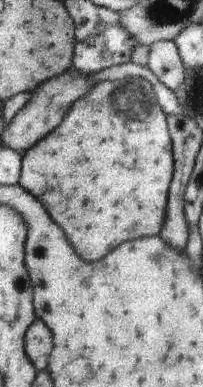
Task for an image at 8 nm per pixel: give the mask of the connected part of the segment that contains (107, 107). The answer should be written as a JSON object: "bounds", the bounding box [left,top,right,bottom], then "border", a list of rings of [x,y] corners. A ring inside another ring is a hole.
{"bounds":[21,80,176,262],"border":[[[104,80],[96,83],[86,97],[76,101],[67,119],[55,132],[25,154],[21,184],[47,206],[87,262],[103,260],[124,241],[139,240],[148,235],[160,236],[163,232],[176,175],[175,141],[168,117],[158,103],[152,81]],[[52,193],[60,193],[60,201],[56,201]]]}

